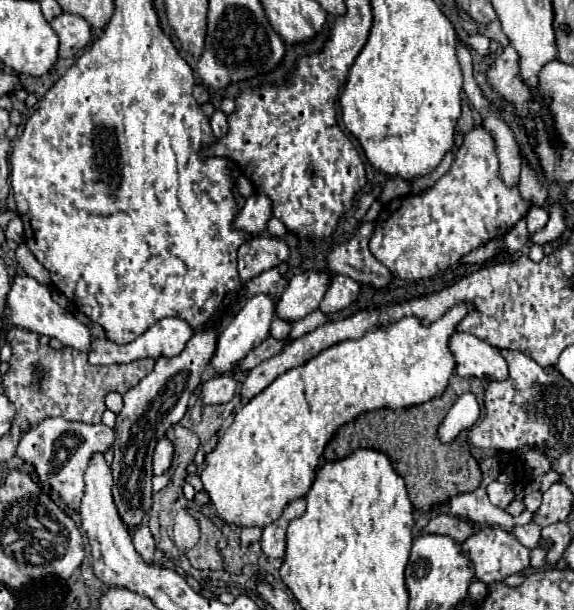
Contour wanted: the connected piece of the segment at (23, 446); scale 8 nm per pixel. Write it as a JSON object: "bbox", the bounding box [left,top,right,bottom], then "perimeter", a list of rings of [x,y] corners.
{"bbox":[16,416,114,510],"perimeter":[[[62,416],[48,418],[40,422],[34,430],[30,430],[18,444],[16,454],[30,462],[36,468],[40,482],[48,484],[60,498],[74,510],[80,508],[80,498],[84,494],[84,472],[96,452],[110,450],[114,442],[114,430],[106,424],[86,424],[86,422],[70,422]]]}

